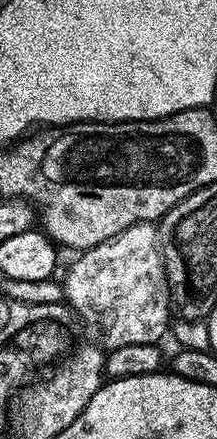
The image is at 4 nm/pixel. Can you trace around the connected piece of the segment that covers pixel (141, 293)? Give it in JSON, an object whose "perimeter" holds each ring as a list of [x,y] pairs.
{"perimeter":[[[139,221],[112,237],[110,241],[84,250],[78,257],[81,258],[70,267],[69,274],[63,277],[65,301],[71,306],[73,313],[82,322],[90,321],[91,324],[98,325],[105,336],[106,346],[118,349],[131,343],[158,344],[169,325],[169,309],[171,313],[169,279],[165,274],[165,258],[159,244],[158,226]]]}

